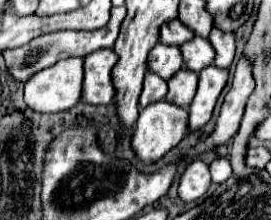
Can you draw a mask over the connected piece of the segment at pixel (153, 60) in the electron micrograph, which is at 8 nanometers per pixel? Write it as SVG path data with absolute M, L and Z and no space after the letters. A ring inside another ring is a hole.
M157 44L147 58L147 70L155 72L163 80L169 80L183 66L183 58L177 46Z

